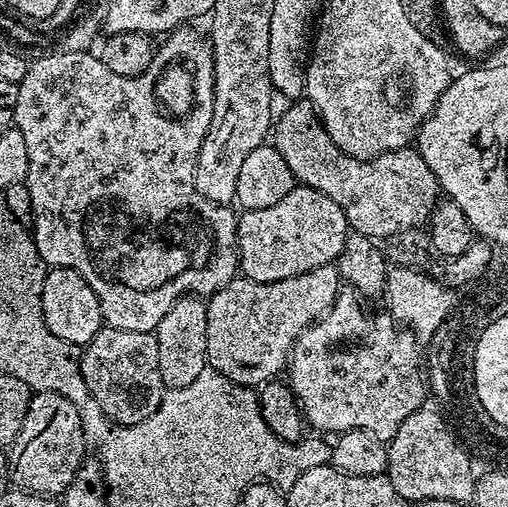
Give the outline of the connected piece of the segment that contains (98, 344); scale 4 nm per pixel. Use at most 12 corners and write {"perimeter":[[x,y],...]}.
{"perimeter":[[104,324],[78,359],[105,415],[135,424],[165,386],[154,332]]}

